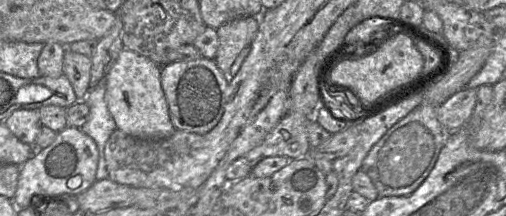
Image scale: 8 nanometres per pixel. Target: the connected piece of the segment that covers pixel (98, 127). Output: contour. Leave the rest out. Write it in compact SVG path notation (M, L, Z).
M104 76L99 83L90 89L84 99L90 108L89 119L81 127L81 130L96 142L99 160L96 171L96 179L108 178L104 147L110 135L117 129L114 118L108 110L106 102L107 79Z

